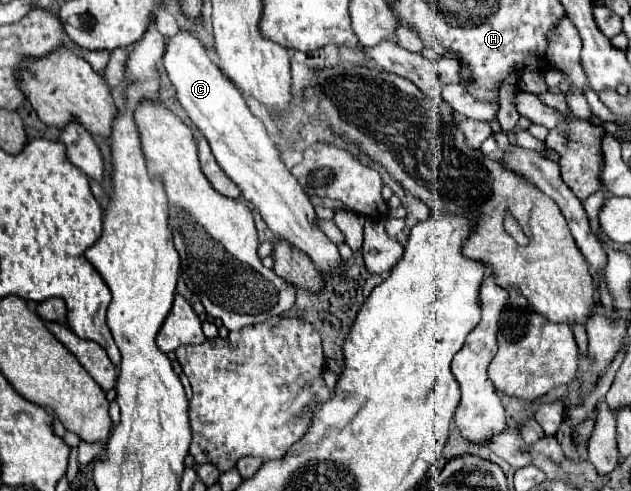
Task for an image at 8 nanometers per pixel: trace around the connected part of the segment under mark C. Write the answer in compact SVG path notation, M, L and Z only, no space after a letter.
M180 30L176 36L166 40L162 60L168 78L176 88L176 100L208 140L220 168L242 190L242 196L260 210L274 236L286 238L292 246L300 248L324 272L336 270L340 266L338 248L320 228L314 226L316 214L306 192L284 166L280 154L276 154L276 146L262 120L250 112L238 88L218 72L202 42L192 32Z

